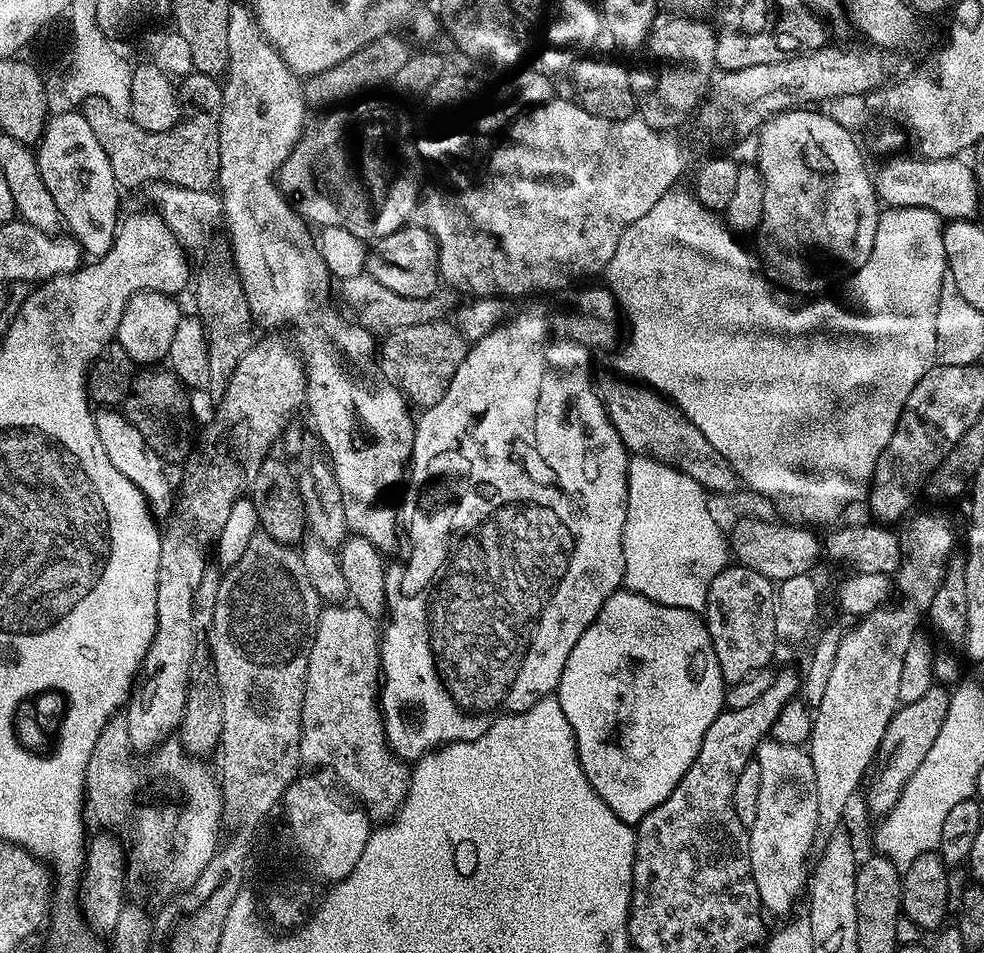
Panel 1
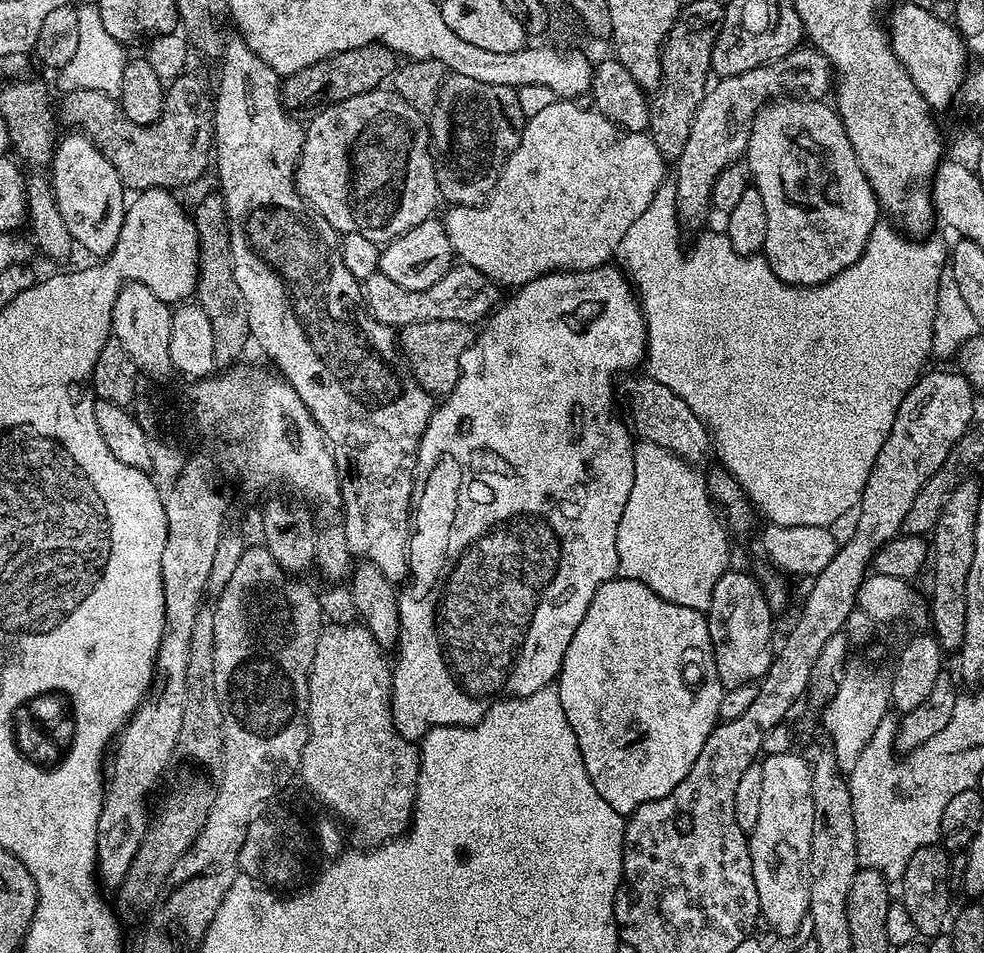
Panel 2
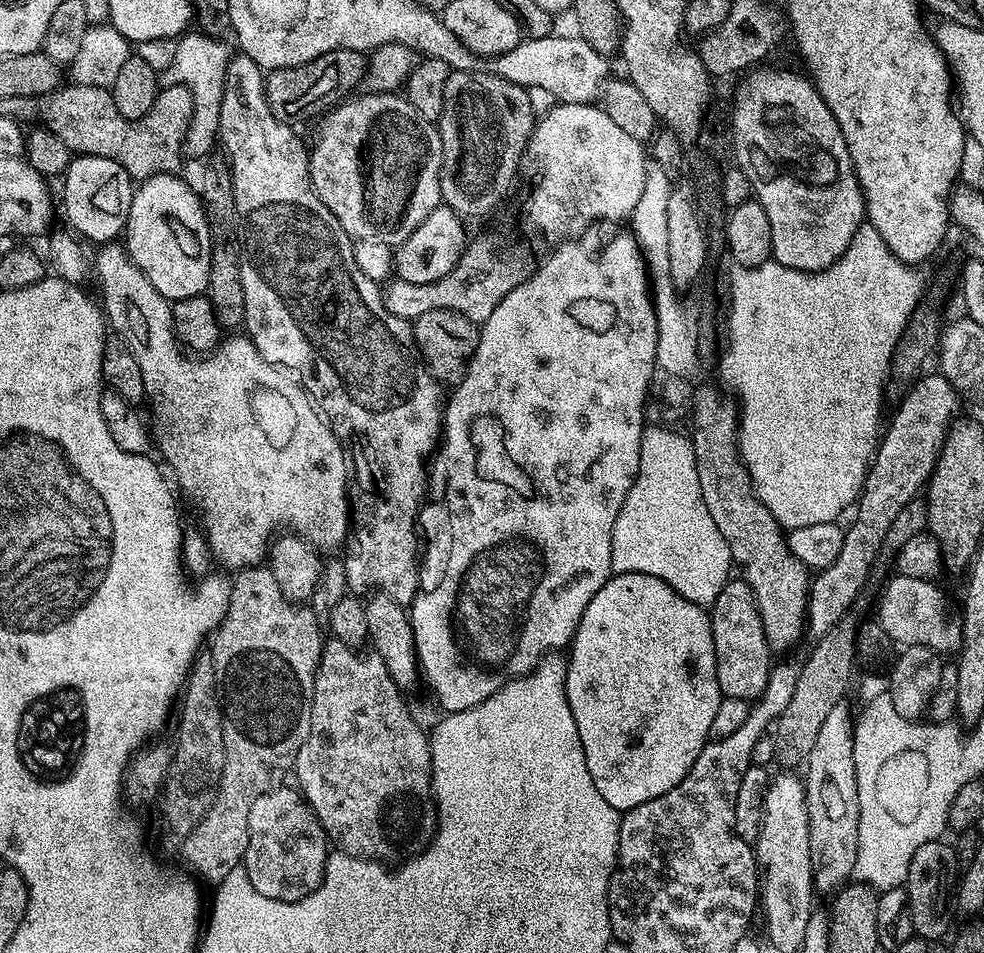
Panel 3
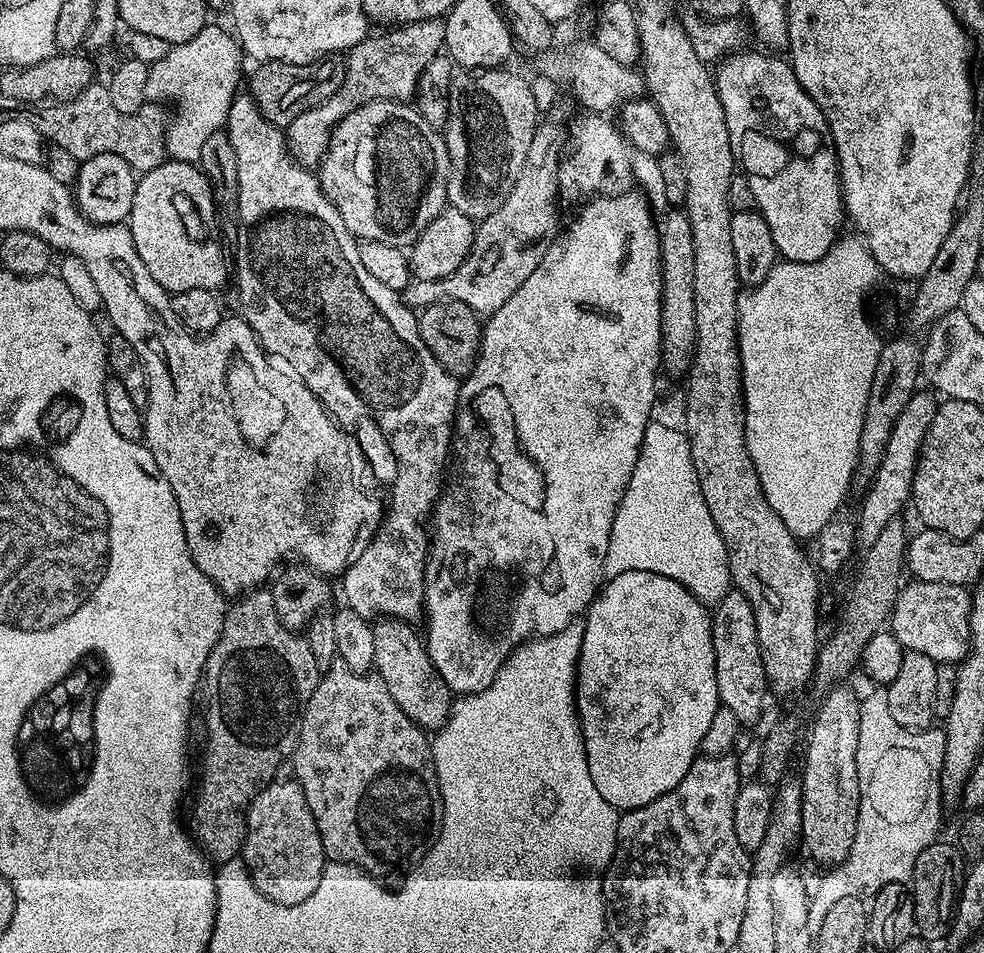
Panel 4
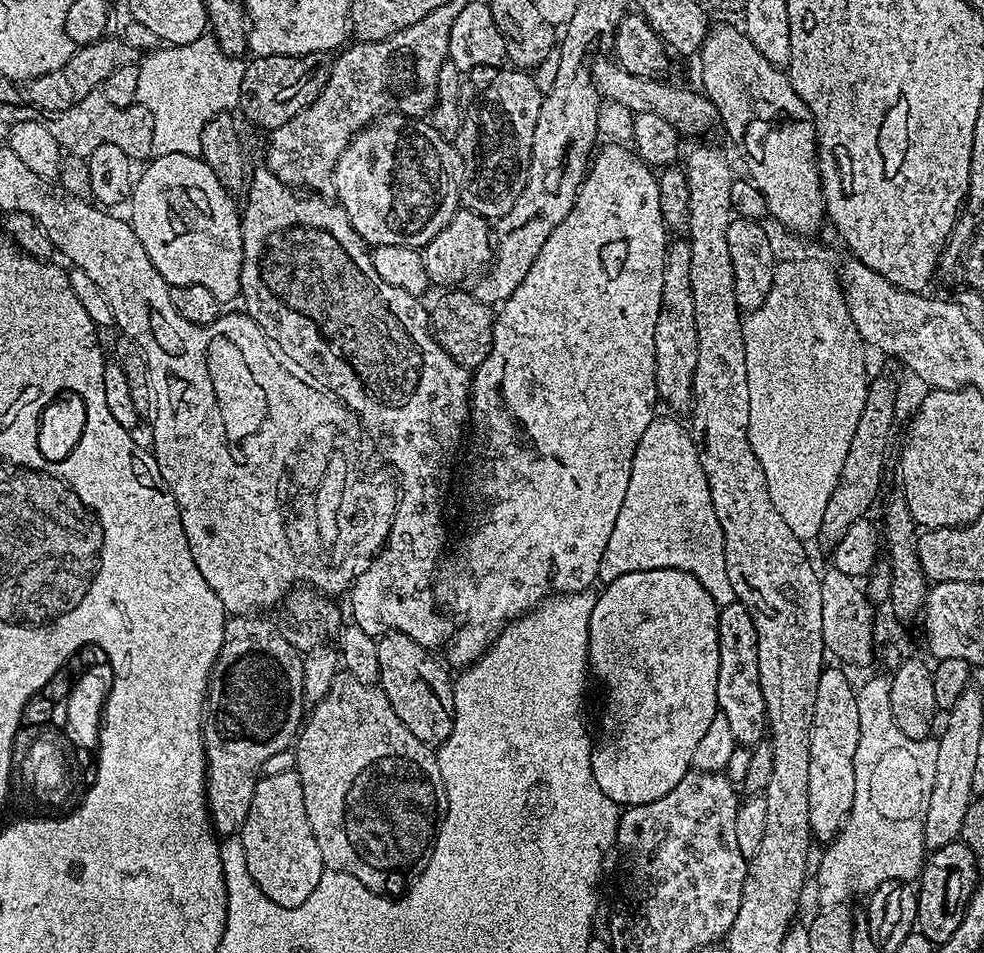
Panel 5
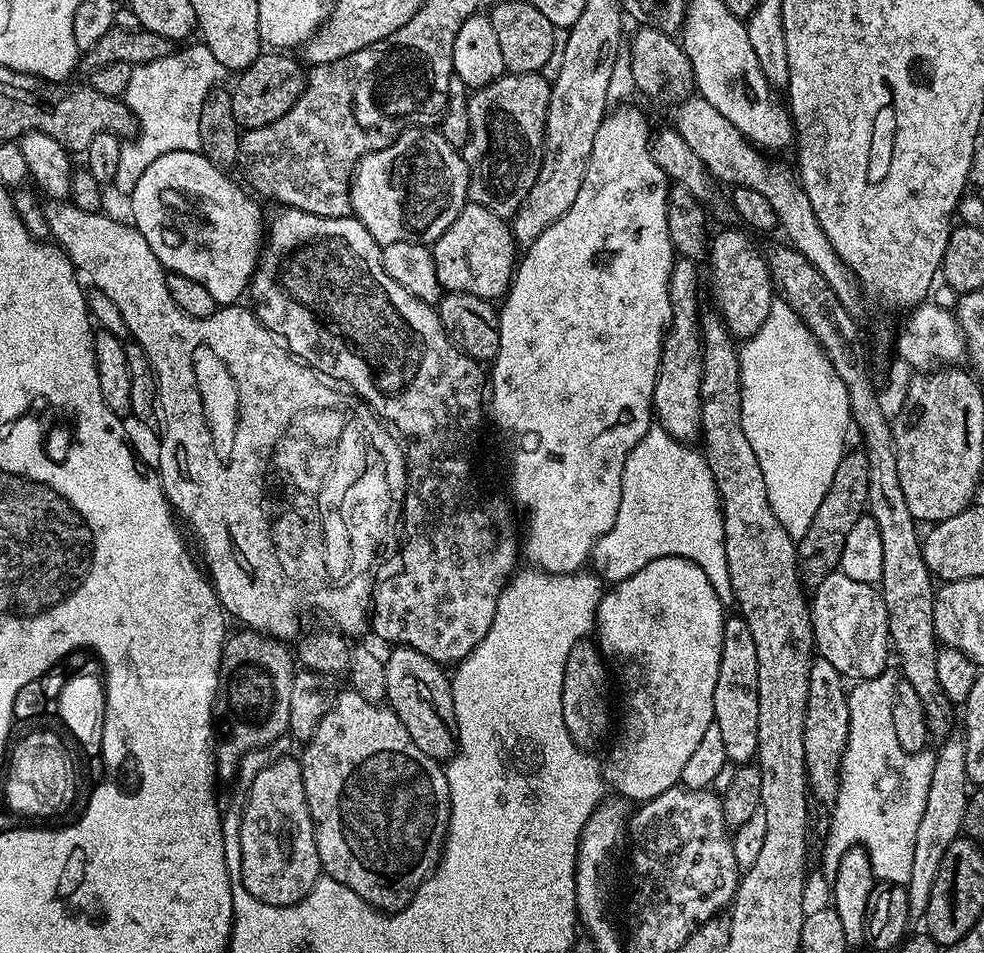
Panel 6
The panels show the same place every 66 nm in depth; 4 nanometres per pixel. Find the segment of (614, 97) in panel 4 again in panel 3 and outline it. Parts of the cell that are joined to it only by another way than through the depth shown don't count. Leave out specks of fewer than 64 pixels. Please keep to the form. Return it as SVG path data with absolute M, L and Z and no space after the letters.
M553 34L533 40L521 39L514 50L491 57L486 64L487 71L526 89L540 86L554 94L556 101L562 104L591 104L601 95L605 81L609 79L609 61L598 54L590 42L580 39L579 35L571 35Z

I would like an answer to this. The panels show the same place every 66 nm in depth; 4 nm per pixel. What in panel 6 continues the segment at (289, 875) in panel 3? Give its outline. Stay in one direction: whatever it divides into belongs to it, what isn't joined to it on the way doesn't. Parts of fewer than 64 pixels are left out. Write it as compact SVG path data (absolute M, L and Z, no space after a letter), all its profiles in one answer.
M273 759L270 766L263 768L248 787L248 798L244 802L244 817L240 827L240 853L242 854L242 874L239 883L243 884L254 898L270 906L291 908L302 898L308 896L309 890L316 885L322 875L316 835L312 825L312 815L306 802L302 770L299 759Z

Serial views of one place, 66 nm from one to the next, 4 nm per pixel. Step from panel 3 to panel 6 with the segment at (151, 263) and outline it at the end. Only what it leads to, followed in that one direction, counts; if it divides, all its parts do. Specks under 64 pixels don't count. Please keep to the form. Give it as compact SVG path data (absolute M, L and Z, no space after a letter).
M174 150L154 158L150 166L138 178L132 200L131 223L146 238L154 258L169 273L185 276L210 290L217 305L232 306L240 295L249 291L257 259L262 251L262 228L260 232L260 208L228 177L229 173L218 167L200 152Z

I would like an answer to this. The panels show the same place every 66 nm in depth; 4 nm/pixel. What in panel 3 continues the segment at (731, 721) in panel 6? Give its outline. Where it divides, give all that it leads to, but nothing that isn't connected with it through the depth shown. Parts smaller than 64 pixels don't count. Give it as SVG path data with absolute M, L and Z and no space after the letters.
M742 578L729 579L722 594L710 605L714 654L718 686L724 696L755 702L766 690L769 671L774 663L773 653L762 630L762 618L756 609L754 590Z

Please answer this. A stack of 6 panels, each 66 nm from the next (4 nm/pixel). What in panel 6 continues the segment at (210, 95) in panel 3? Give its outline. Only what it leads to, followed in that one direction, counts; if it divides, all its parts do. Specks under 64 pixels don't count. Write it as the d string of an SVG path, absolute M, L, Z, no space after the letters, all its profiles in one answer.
M195 42L189 48L173 50L166 58L158 58L158 62L146 62L135 65L130 74L130 86L126 93L126 103L133 116L136 117L138 131L134 138L121 143L118 158L118 174L114 181L114 188L124 194L130 194L142 178L146 166L154 162L154 158L162 158L162 154L170 154L174 150L200 151L198 138L198 118L202 118L202 106L208 98L209 92L217 87L216 84L226 76L225 68L210 54L210 50L203 42Z

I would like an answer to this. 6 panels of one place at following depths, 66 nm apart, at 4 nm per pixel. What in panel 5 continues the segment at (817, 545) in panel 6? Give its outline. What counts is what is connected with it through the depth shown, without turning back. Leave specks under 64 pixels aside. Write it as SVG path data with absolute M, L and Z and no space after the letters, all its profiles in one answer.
M873 375L868 385L868 397L862 406L862 418L858 418L858 430L854 430L854 438L850 438L850 450L846 450L846 462L842 462L842 474L838 474L838 486L834 486L834 494L830 494L830 502L826 504L819 543L836 545L854 522L869 515L884 480L884 455L888 452L888 439L892 436L895 420L896 380L892 376Z

